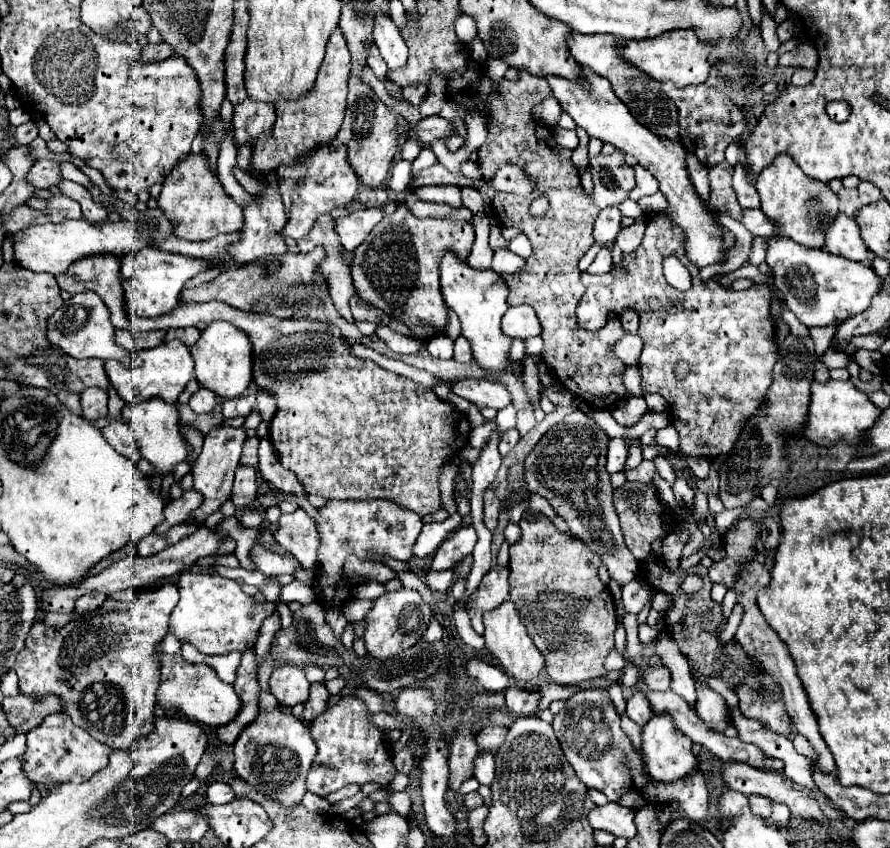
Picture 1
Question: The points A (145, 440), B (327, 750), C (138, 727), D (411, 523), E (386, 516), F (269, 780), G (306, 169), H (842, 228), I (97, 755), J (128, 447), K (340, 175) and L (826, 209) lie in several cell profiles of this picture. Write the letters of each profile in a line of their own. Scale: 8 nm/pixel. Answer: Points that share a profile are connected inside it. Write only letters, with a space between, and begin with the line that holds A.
A
B
C
D E
F
G K
H
I
J
L

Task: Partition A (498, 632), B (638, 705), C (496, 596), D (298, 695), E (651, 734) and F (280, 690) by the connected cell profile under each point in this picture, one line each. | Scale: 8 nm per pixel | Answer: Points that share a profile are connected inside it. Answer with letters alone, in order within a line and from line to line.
A
B
C
D F
E

